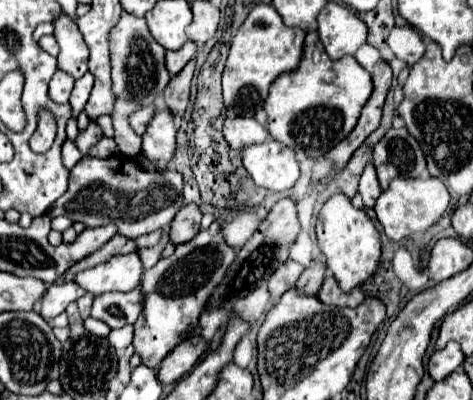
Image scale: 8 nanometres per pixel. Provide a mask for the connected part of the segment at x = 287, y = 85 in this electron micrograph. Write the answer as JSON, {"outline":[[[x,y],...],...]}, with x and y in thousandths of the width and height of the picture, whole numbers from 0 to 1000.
{"outline":[[[653,80],[632,170],[619,185],[594,185],[569,220],[560,250],[569,335],[615,375],[645,380],[653,395],[687,390],[751,320],[784,230],[784,185],[746,140],[725,140],[717,150],[696,145],[670,80]]]}

